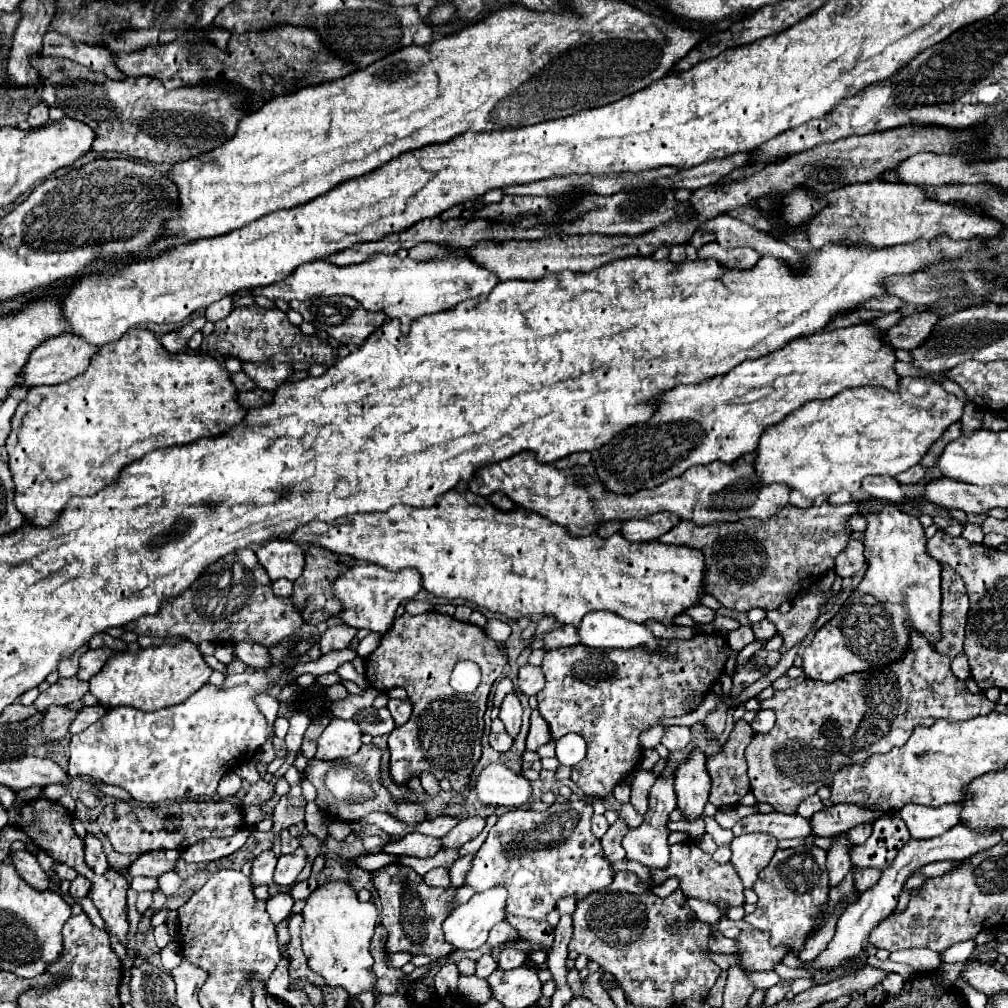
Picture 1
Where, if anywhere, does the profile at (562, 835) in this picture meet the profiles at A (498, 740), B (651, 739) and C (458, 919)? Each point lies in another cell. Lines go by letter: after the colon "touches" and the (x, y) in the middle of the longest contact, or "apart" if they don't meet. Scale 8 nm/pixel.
A: apart
B: apart
C: touches (505, 899)

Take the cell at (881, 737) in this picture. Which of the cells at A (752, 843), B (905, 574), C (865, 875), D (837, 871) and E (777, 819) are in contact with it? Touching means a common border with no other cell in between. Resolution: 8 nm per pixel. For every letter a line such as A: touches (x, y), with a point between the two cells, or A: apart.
A: apart
B: touches (877, 664)
C: apart
D: apart
E: touches (785, 813)

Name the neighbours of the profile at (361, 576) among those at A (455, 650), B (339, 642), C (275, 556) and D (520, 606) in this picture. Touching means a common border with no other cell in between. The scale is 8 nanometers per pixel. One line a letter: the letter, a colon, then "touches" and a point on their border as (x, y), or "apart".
A: touches (389, 627)
B: touches (351, 625)
C: apart
D: touches (395, 570)

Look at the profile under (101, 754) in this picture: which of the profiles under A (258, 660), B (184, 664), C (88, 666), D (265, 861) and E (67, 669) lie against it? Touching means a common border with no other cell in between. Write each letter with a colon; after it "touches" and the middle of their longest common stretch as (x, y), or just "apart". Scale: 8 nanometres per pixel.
A: touches (264, 668)
B: touches (156, 709)
C: apart
D: apart
E: apart

